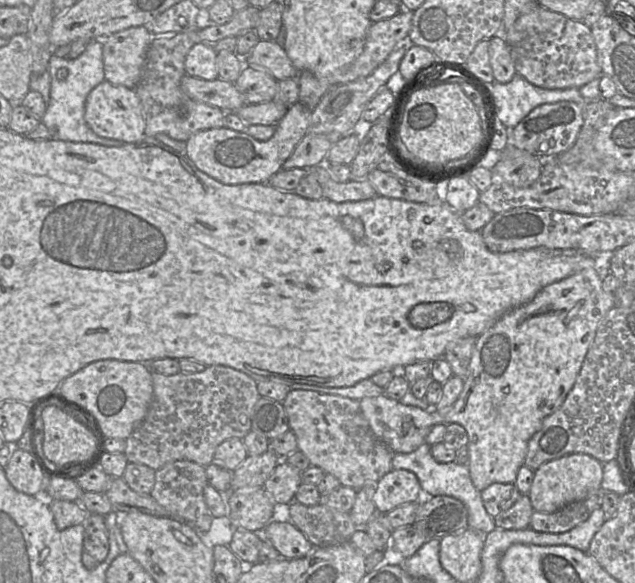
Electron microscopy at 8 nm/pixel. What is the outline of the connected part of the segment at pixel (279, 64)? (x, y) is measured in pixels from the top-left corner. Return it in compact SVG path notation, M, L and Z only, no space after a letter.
M260 40L251 52L242 59L245 65L256 66L268 71L277 81L296 79L299 74L285 50L275 41Z

